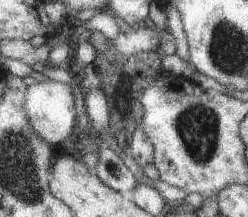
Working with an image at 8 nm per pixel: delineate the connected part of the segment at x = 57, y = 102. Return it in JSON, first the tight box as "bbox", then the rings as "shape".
{"bbox":[25,80,77,145],"shape":[[[29,80],[25,91],[25,110],[30,125],[38,135],[46,140],[46,143],[58,145],[65,139],[73,138],[77,131],[76,105],[70,84],[56,82],[54,80],[37,82]]]}

